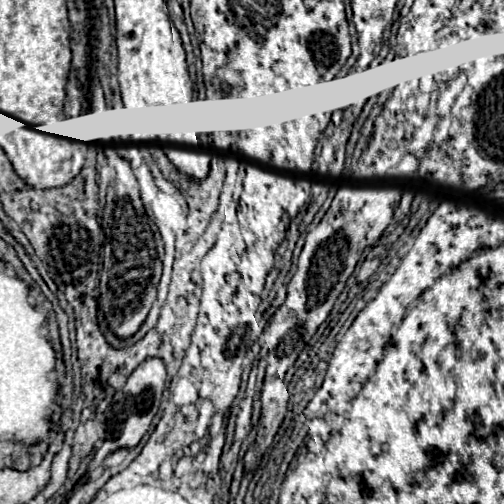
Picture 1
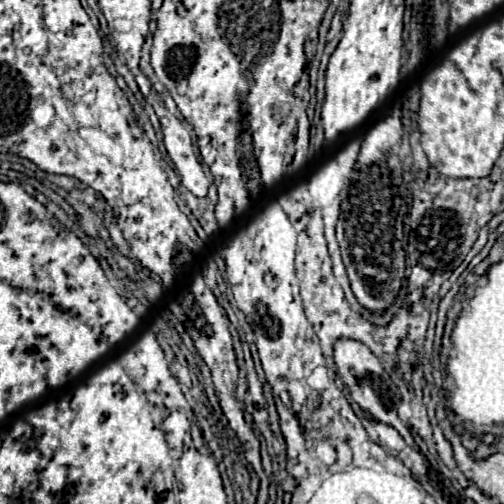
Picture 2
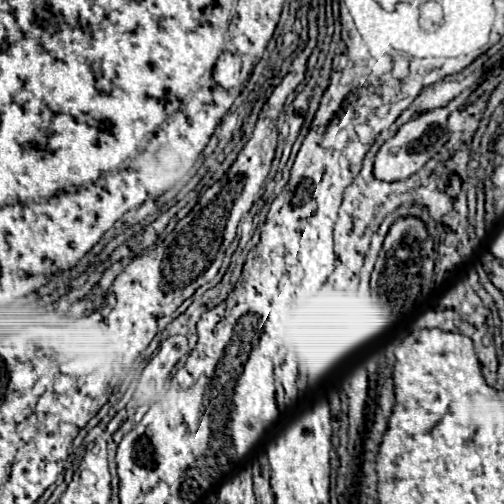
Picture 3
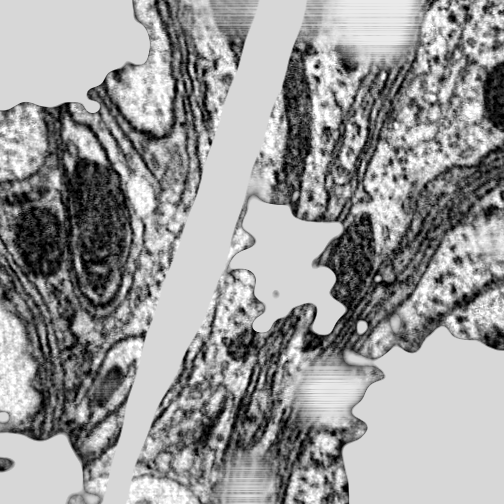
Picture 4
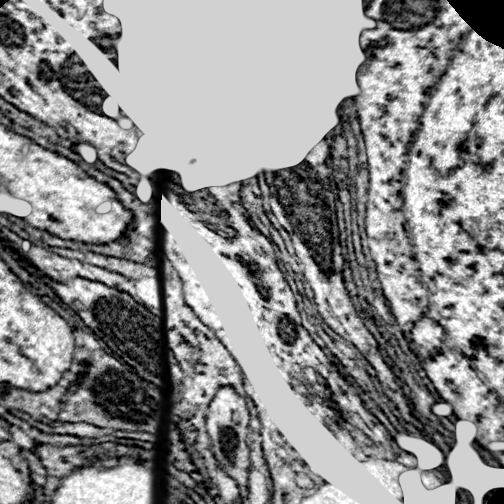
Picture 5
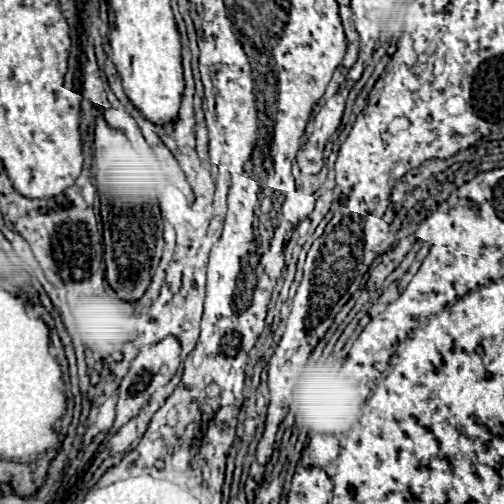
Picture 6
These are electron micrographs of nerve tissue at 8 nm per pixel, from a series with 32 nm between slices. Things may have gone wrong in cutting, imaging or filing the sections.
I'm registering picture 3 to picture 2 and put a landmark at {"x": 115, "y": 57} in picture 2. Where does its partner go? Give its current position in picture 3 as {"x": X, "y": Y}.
{"x": 85, "y": 445}

